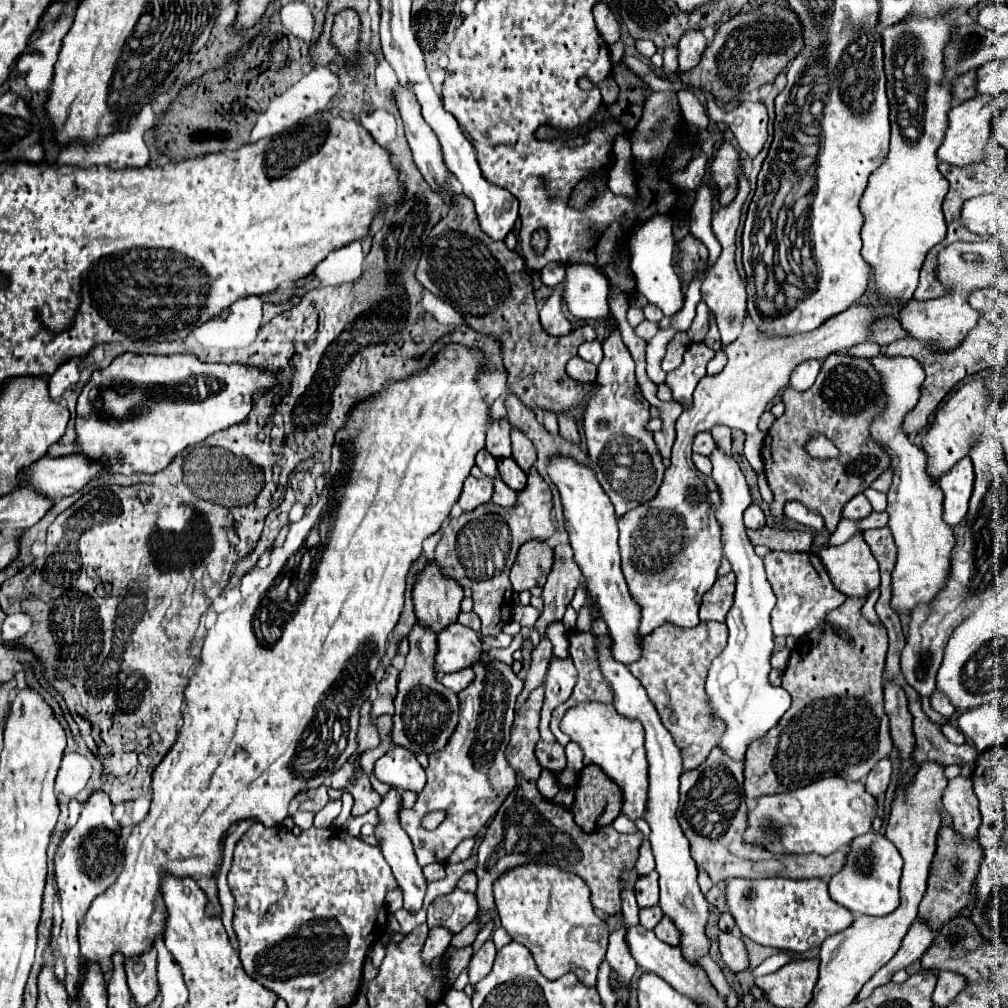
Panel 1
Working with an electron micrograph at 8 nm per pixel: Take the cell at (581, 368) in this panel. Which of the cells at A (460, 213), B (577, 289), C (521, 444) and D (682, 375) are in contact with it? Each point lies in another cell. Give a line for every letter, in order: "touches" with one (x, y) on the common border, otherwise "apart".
A: touches (573, 378)
B: apart
C: apart
D: apart

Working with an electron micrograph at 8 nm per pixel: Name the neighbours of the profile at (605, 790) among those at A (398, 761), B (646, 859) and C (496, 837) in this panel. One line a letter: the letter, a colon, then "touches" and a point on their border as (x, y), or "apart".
A: apart
B: apart
C: touches (581, 828)

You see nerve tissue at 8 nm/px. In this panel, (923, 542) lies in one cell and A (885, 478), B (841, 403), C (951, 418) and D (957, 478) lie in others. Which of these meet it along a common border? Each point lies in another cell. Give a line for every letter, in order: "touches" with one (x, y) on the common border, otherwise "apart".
A: touches (892, 480)
B: touches (878, 413)
C: touches (927, 466)
D: touches (942, 505)

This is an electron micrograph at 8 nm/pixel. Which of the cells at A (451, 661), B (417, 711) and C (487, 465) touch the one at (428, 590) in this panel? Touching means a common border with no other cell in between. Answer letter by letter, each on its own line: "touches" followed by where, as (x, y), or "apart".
A: touches (447, 626)
B: touches (428, 628)
C: apart

